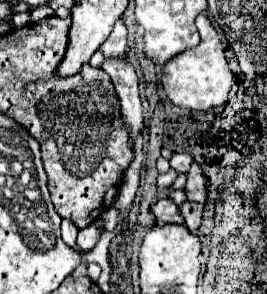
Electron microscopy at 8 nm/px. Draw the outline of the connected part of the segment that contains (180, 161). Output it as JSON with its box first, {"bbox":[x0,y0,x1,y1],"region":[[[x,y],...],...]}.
{"bbox":[169,154,193,172],"region":[[[173,154],[169,160],[171,168],[175,168],[177,172],[187,172],[193,164],[193,156],[191,154]]]}

